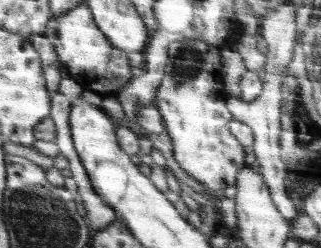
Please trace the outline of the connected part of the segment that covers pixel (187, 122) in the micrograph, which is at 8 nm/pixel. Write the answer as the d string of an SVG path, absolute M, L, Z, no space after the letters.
M198 39L175 41L167 52L167 65L164 77L160 81L154 105L161 113L165 129L173 145L174 159L185 172L188 172L196 182L206 188L218 191L226 185L235 186L239 172L246 164L246 150L243 144L231 132L231 111L227 107L228 93L224 85L220 49L214 48L208 42Z

